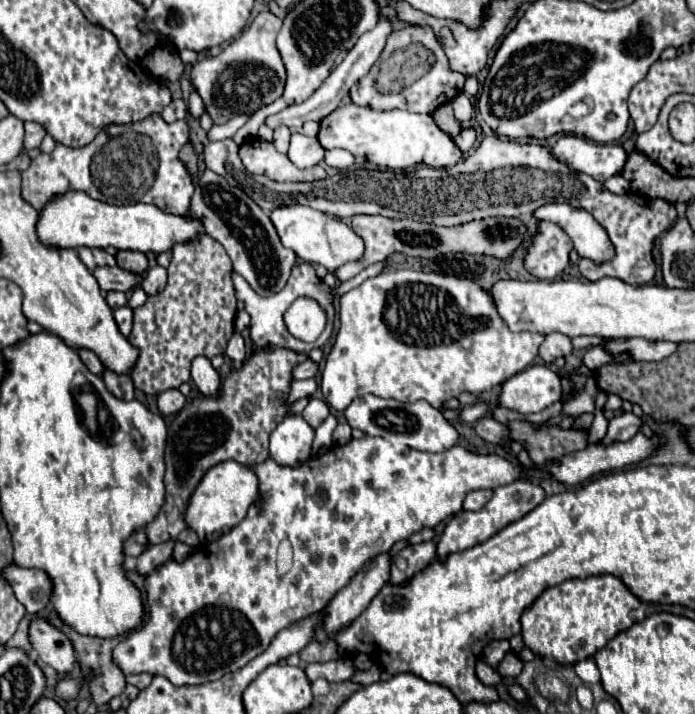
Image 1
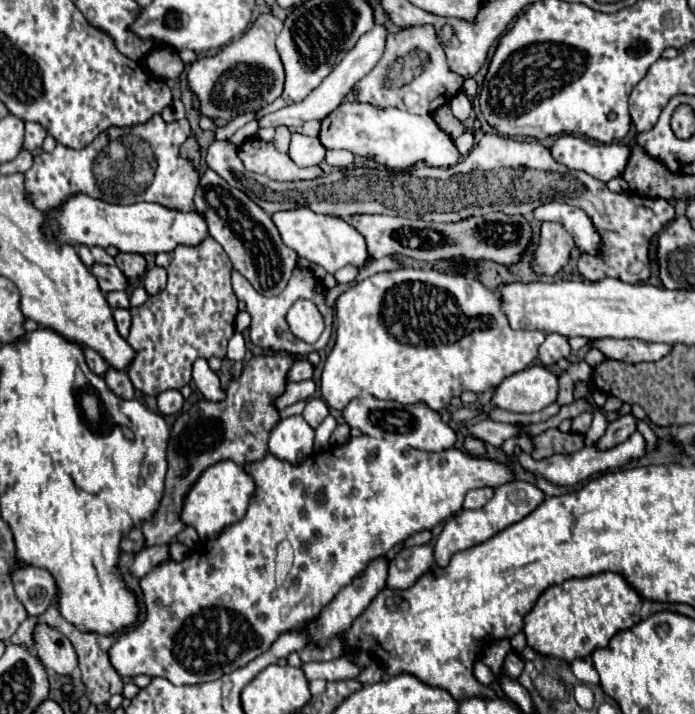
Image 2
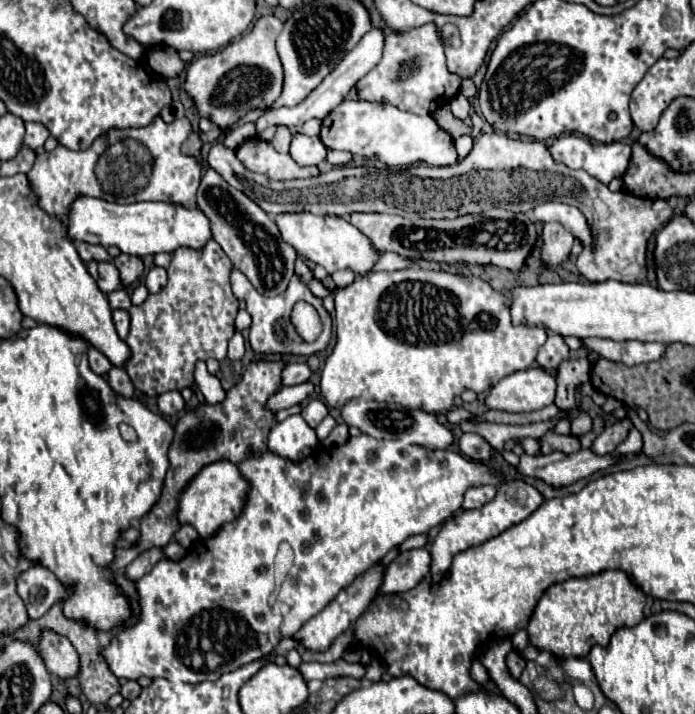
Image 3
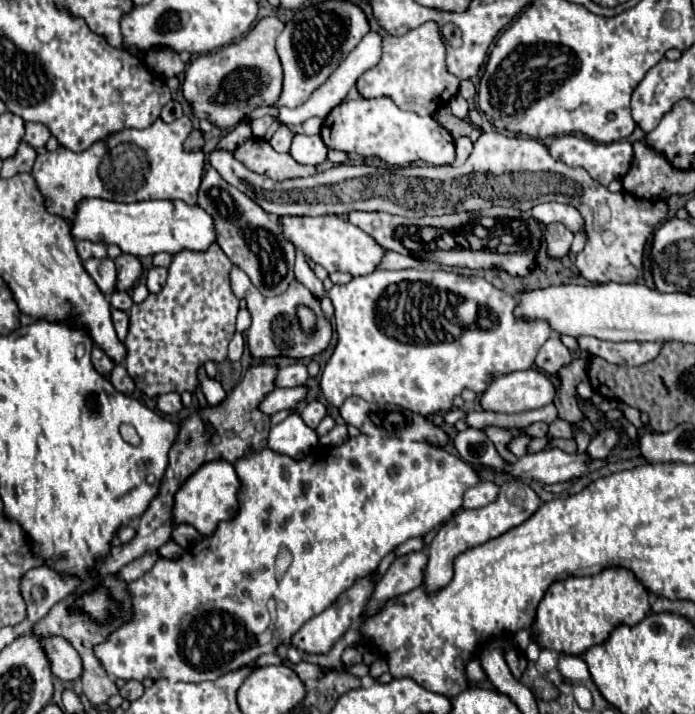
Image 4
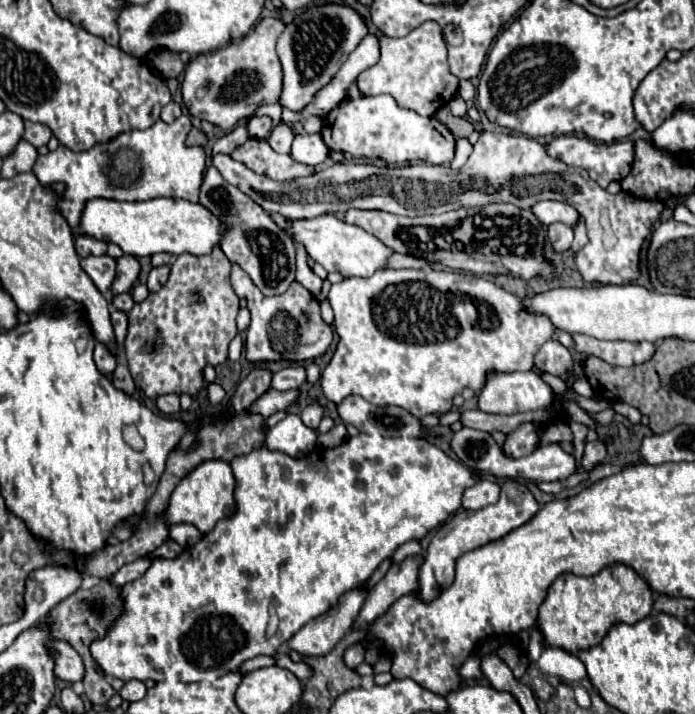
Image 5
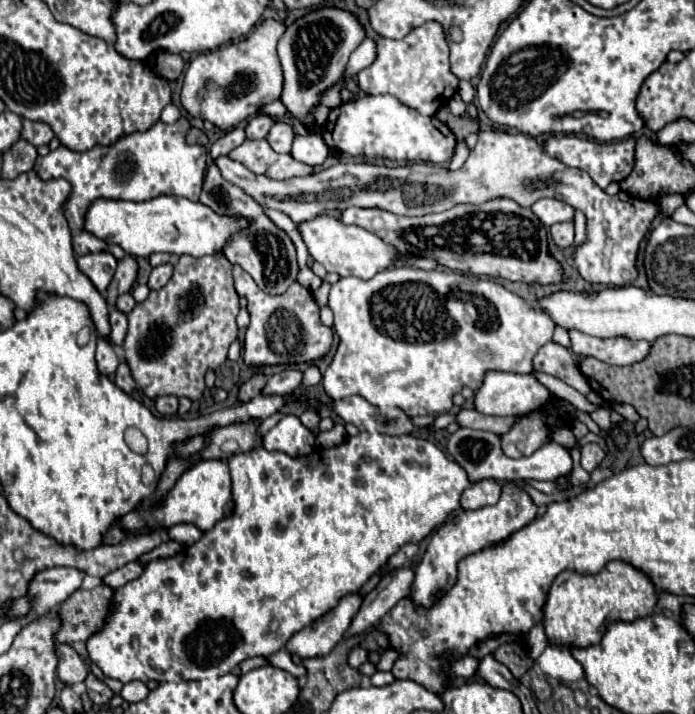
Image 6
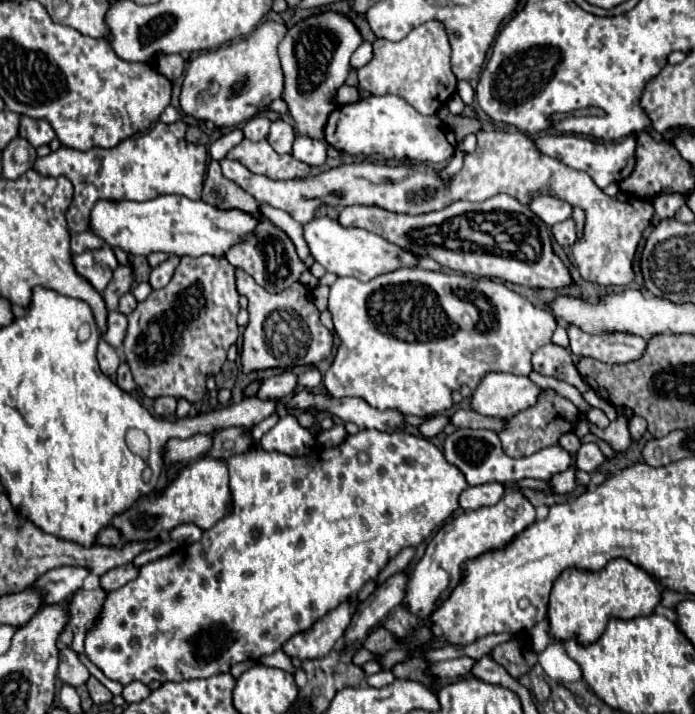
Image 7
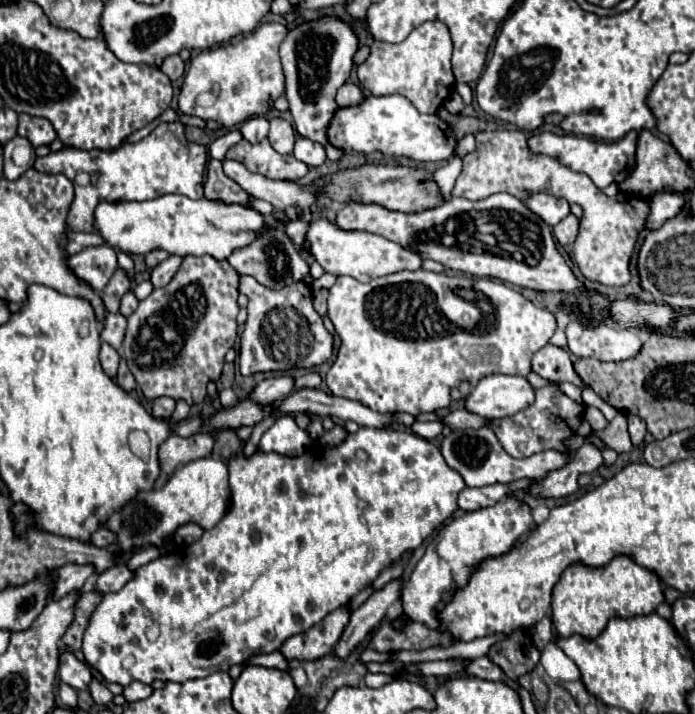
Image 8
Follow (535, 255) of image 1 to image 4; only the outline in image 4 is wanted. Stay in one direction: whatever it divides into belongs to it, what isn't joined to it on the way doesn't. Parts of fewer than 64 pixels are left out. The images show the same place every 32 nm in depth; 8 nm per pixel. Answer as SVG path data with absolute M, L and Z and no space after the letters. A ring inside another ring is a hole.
M552 222L552 224L546 226L544 238L546 238L546 252L548 252L548 256L560 260L560 258L564 258L570 252L574 234L568 232L568 228L564 228L562 224Z

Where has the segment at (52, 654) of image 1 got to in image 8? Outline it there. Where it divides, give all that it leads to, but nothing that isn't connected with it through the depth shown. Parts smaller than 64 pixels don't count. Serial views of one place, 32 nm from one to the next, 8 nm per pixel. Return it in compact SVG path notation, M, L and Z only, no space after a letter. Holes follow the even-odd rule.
M62 652L60 654L60 668L58 676L62 682L70 684L74 690L84 690L88 688L88 680L92 680L92 672L84 662L80 662L72 652Z

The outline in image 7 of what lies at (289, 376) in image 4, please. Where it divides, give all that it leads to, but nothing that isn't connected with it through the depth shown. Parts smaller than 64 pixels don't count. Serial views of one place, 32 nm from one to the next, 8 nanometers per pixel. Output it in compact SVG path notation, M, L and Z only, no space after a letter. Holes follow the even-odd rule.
M282 372L278 376L266 378L258 390L260 398L278 398L284 400L286 396L292 396L298 384L298 376L294 372Z

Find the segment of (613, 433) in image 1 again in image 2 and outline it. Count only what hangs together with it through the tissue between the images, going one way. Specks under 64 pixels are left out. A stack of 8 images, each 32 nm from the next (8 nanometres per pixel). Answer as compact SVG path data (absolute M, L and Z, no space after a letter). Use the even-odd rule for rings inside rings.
M632 414L618 416L616 420L612 420L612 422L608 424L606 434L598 440L596 446L598 446L600 450L608 450L608 448L612 448L612 446L616 446L616 444L628 440L628 438L632 436L632 432L636 432L636 422L638 422L638 420L636 420Z

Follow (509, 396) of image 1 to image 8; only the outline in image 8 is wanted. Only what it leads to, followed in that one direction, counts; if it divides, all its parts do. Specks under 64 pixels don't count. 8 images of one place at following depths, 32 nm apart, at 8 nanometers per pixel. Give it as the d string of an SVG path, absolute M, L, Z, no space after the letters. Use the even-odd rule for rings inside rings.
M490 374L472 388L466 398L466 410L484 418L514 416L534 402L534 392L534 386L524 376Z

